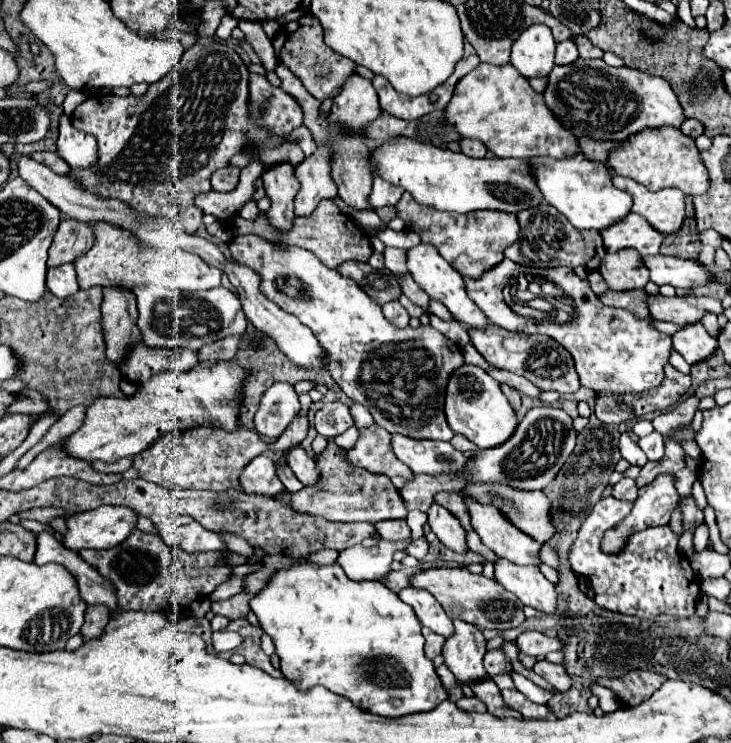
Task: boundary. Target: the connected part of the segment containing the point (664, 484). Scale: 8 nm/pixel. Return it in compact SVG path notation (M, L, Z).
M658 474L652 484L642 486L630 516L624 518L620 526L606 532L602 540L602 548L606 552L616 552L620 550L620 546L624 546L628 534L636 530L644 530L648 526L668 524L670 514L680 500L674 480L676 478L672 474Z

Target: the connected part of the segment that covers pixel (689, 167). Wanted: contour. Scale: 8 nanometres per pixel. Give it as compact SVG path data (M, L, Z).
M664 126L660 130L640 130L640 134L632 134L628 142L618 142L618 146L610 150L606 164L614 174L632 178L648 190L680 188L684 194L698 196L704 194L710 184L694 140L672 126Z

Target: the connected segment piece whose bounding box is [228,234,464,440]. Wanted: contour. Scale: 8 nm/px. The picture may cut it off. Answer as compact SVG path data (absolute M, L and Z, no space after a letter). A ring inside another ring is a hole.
M256 234L234 236L228 244L228 250L236 264L256 270L256 274L262 278L260 292L268 300L278 304L282 310L294 314L304 326L308 326L314 332L314 336L318 338L318 342L326 352L334 382L342 388L342 392L348 398L366 406L378 426L386 428L390 434L404 434L418 440L420 438L450 440L454 436L444 418L444 390L450 372L464 362L460 346L452 344L444 334L434 330L430 324L420 326L416 330L412 330L410 326L404 330L394 328L382 316L382 308L374 304L368 298L368 294L364 294L358 288L354 280L344 278L338 270L324 266L310 250L304 250L300 246L280 246ZM334 360L338 360L340 366L334 366Z

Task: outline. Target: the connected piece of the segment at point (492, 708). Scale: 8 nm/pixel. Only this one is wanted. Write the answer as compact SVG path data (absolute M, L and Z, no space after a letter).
M484 678L484 682L472 682L472 692L486 702L486 708L492 716L496 718L506 718L506 716L514 716L514 718L522 718L516 710L510 710L500 696L498 686L494 684L492 678Z

